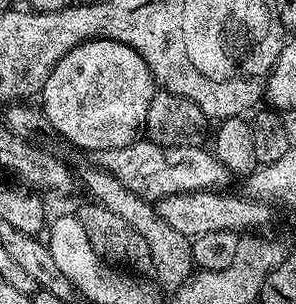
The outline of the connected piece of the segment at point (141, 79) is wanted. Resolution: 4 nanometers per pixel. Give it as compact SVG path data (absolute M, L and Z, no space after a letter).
M94 38L75 46L58 60L42 91L42 109L61 139L77 150L122 148L137 141L147 120L151 98L157 91L146 60L134 48Z

